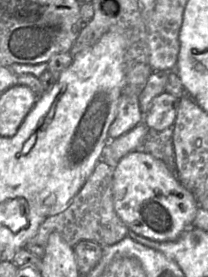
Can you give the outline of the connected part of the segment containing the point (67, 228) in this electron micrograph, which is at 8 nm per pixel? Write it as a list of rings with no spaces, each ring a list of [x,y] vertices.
[[[100,160],[68,207],[57,215],[47,217],[40,225],[37,234],[28,241],[25,249],[42,260],[48,236],[53,232],[59,233],[71,247],[83,240],[94,241],[103,246],[113,245],[127,237],[130,229],[116,213],[113,203],[115,166]]]

